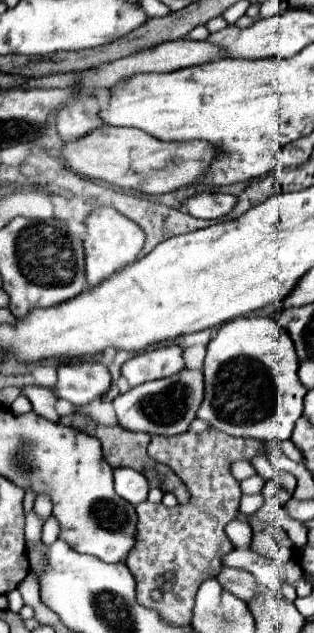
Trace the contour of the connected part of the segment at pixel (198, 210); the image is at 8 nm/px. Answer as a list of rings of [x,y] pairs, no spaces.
[[[200,192],[192,198],[186,198],[182,202],[182,210],[190,212],[194,218],[206,218],[206,220],[216,220],[228,214],[236,204],[236,196],[230,194],[220,194],[220,192]]]

